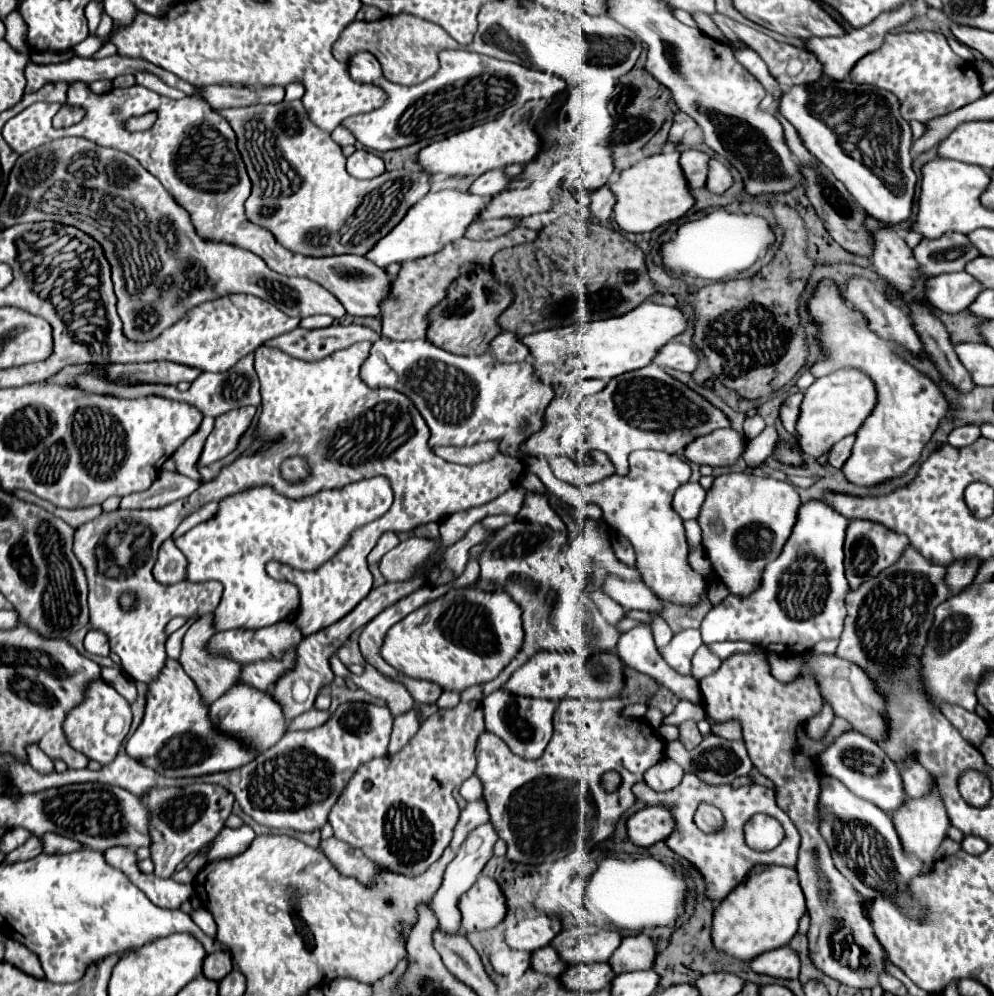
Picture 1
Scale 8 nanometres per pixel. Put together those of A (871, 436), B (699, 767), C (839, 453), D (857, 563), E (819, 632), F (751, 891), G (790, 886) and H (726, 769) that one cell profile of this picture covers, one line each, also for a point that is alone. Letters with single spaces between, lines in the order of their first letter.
A
B H
C
D
E
F G

